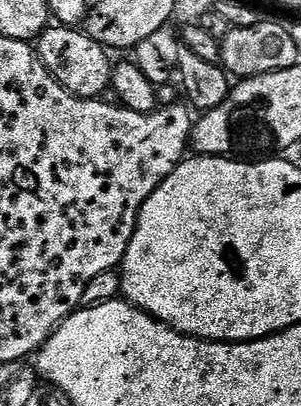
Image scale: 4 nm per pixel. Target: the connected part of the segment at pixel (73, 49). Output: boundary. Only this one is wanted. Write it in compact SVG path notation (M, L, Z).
M47 26L36 39L36 51L56 82L74 96L85 100L105 97L112 84L114 64L111 53L84 30L74 26Z

